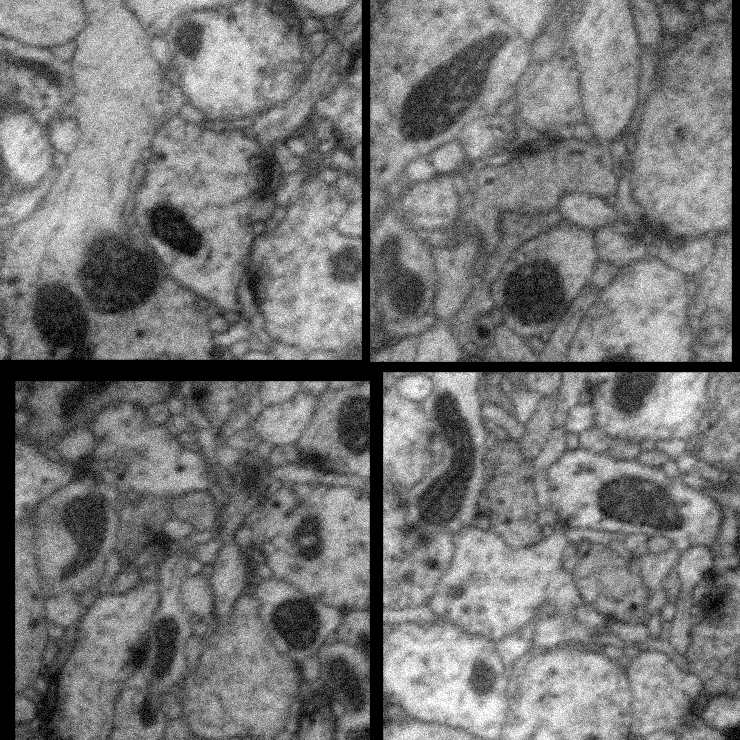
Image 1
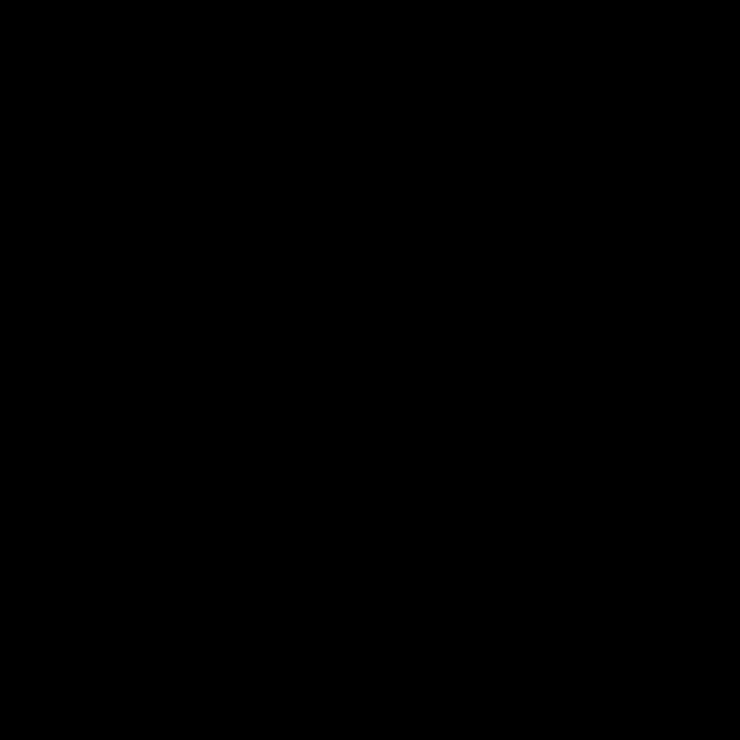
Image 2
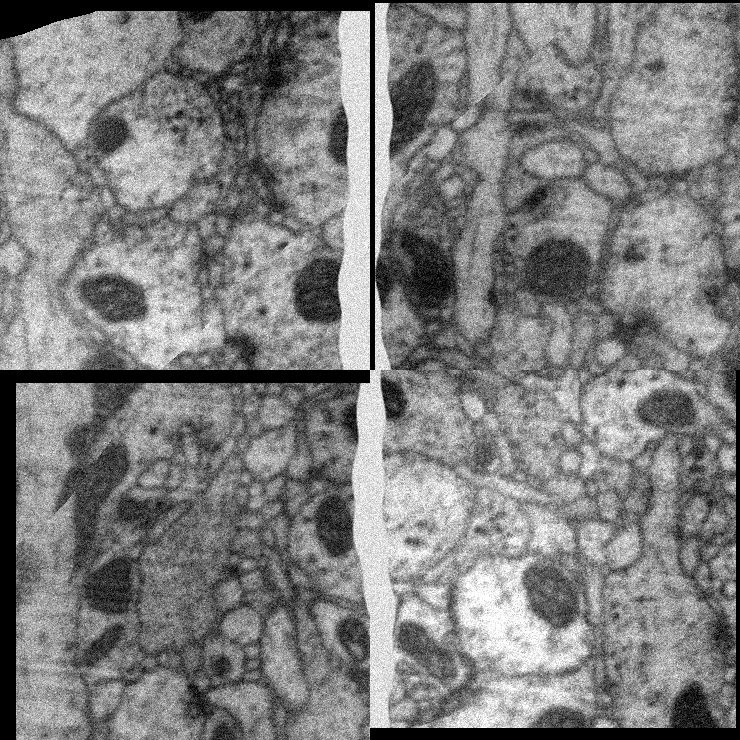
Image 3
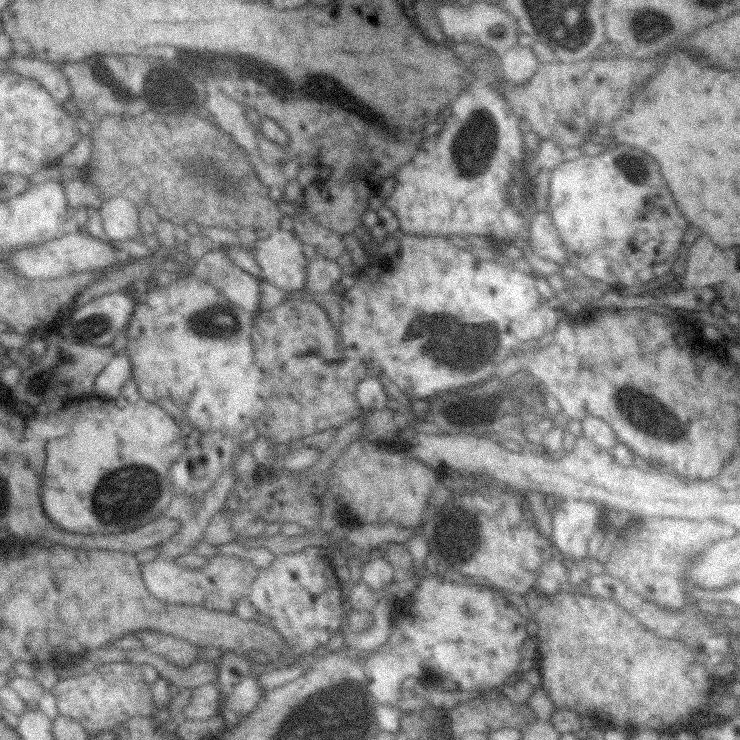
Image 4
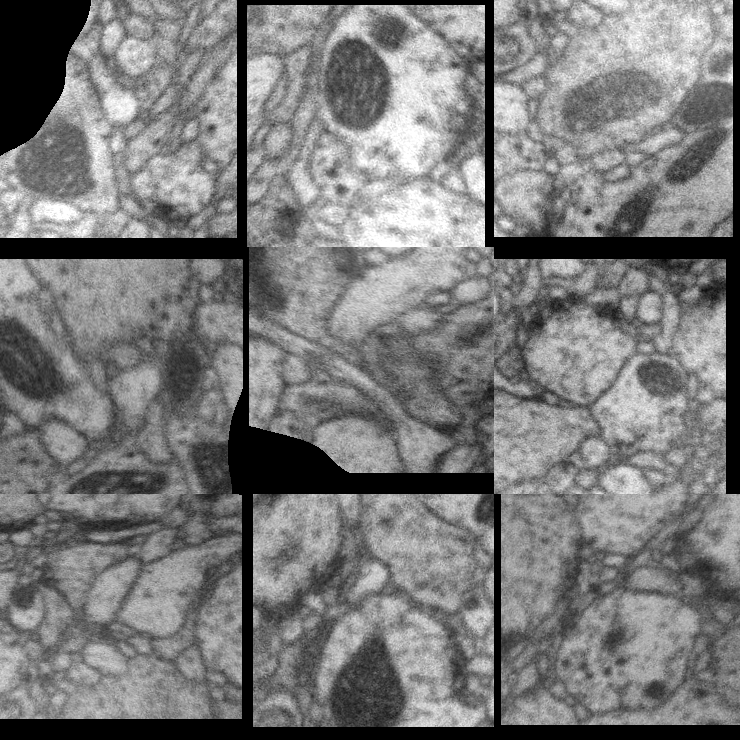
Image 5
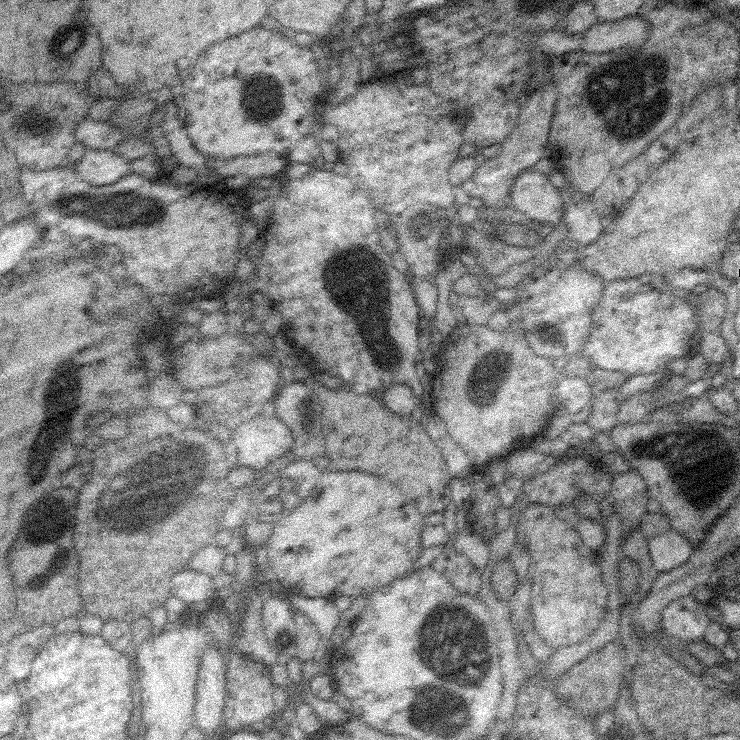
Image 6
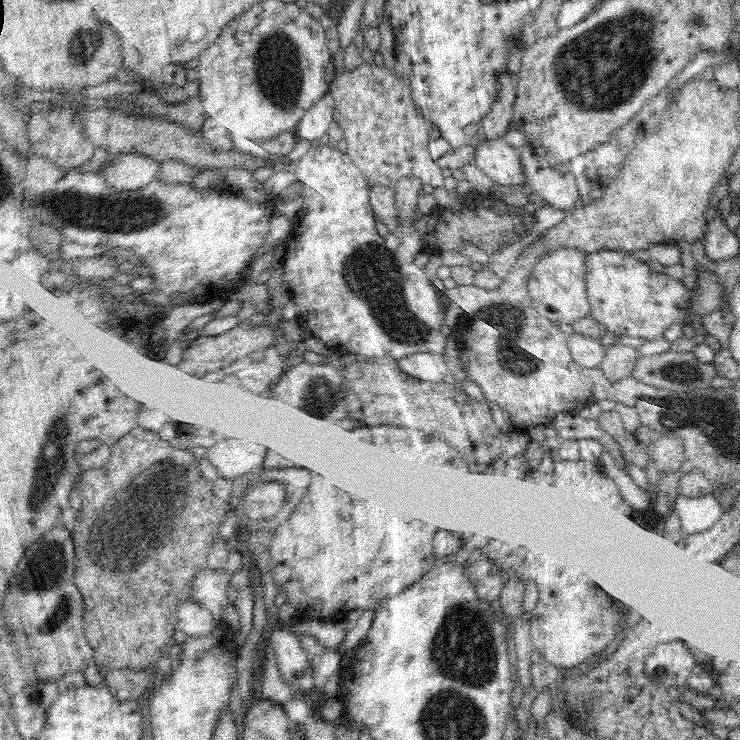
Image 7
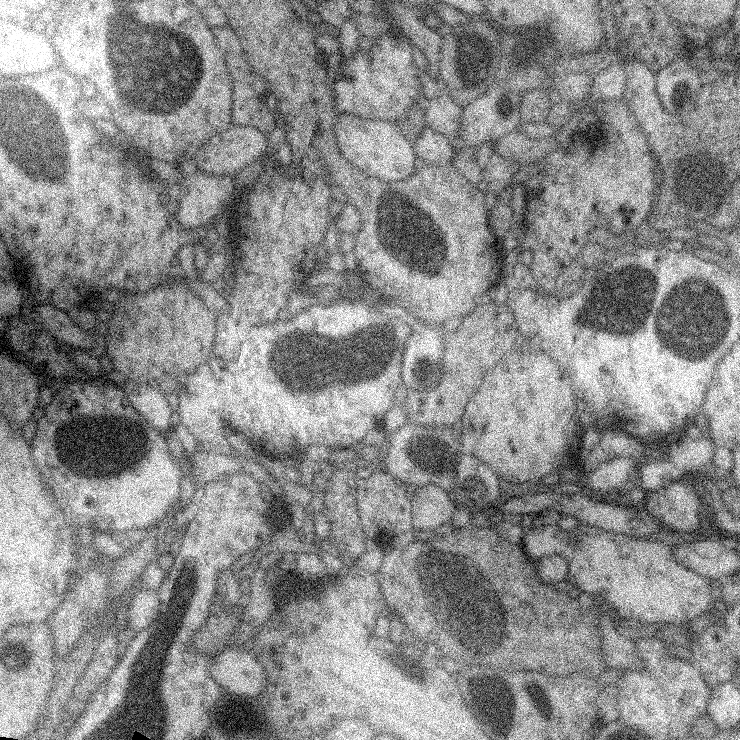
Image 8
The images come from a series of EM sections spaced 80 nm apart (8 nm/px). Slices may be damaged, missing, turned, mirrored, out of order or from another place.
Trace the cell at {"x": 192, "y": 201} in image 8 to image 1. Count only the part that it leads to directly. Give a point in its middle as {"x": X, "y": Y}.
{"x": 588, "y": 210}

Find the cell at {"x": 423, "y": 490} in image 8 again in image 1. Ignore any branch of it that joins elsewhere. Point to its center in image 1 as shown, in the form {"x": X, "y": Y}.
{"x": 282, "y": 425}

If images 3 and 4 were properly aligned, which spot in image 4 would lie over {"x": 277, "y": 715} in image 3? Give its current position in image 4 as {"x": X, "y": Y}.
{"x": 27, "y": 241}

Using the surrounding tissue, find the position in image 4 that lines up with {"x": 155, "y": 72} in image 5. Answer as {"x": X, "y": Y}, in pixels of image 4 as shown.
{"x": 206, "y": 673}

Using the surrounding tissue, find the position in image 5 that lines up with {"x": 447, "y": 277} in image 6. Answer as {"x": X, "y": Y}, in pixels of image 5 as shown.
{"x": 268, "y": 665}

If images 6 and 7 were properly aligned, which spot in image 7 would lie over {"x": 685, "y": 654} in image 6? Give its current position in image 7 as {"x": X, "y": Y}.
{"x": 668, "y": 691}

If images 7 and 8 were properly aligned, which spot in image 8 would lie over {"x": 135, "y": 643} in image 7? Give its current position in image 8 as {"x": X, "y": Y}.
{"x": 570, "y": 627}

